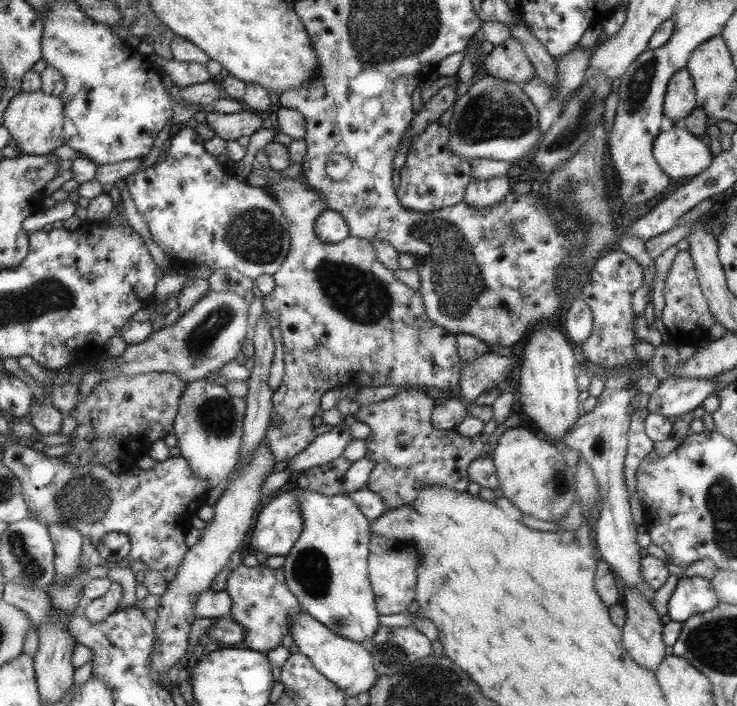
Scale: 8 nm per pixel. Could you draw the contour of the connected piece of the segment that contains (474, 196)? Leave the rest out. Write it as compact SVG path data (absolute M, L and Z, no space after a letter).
M497 175L485 180L473 179L466 186L463 202L473 208L491 208L503 200L511 191L507 177Z

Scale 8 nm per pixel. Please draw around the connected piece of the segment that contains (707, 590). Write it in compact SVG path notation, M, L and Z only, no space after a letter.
M681 577L666 604L666 615L673 622L685 622L690 616L711 610L719 602L709 580Z

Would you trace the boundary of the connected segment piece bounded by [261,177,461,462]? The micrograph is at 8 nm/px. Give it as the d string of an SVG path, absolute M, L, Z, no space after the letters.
M278 178L278 180L270 180L268 184L263 184L271 194L273 198L279 203L279 207L282 208L283 214L286 216L289 223L290 234L290 251L287 254L285 261L282 263L278 272L272 275L274 286L273 291L270 294L263 295L262 310L266 312L271 318L276 318L279 322L278 329L283 346L283 363L284 363L284 375L281 384L272 391L272 410L275 411L281 417L278 425L268 426L265 434L266 443L270 446L272 453L277 461L286 460L294 457L296 454L302 452L307 448L309 442L313 441L313 434L311 434L311 424L309 424L309 418L315 414L317 406L319 406L319 398L323 392L331 390L331 388L337 387L339 380L349 380L355 386L405 386L405 389L420 389L423 386L433 386L435 388L455 388L458 384L458 372L461 369L461 360L458 358L457 352L457 336L451 334L450 331L435 324L431 318L426 314L426 307L422 301L422 296L418 292L407 288L405 284L402 284L395 276L393 276L391 270L385 266L375 254L374 248L370 242L364 239L357 238L354 241L344 241L343 243L322 243L315 235L314 226L315 218L318 218L325 209L325 204L320 199L320 194L315 192L301 180L296 178Z

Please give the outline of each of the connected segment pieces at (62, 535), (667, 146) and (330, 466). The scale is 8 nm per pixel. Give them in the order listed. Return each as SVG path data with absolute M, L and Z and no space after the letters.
M52 524L49 528L56 550L56 580L73 580L80 568L81 535L68 524Z
M682 125L662 128L654 140L652 154L671 182L698 176L714 160L701 138L691 134Z
M343 457L302 470L295 478L295 486L305 492L318 492L324 496L341 495L344 474L352 462Z

